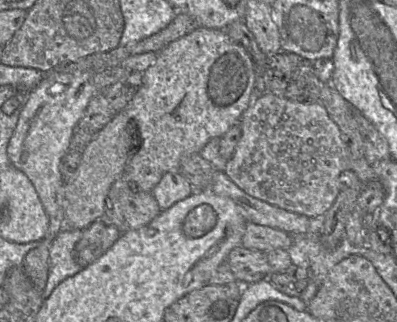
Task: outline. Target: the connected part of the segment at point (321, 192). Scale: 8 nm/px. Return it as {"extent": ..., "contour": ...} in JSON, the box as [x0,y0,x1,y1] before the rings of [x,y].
{"extent":[224,92,377,219],"contour":[[[266,92],[253,98],[239,119],[241,138],[224,173],[241,190],[253,198],[289,212],[320,219],[335,202],[338,194],[338,178],[344,171],[354,172],[365,185],[377,179],[372,166],[365,158],[352,158],[341,137],[338,126],[320,103],[299,103]]]}

